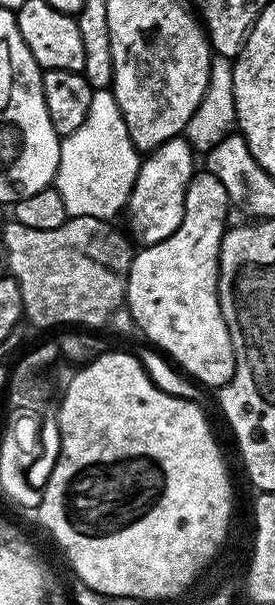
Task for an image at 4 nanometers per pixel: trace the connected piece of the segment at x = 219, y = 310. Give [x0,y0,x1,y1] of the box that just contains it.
[124,170,235,388]

